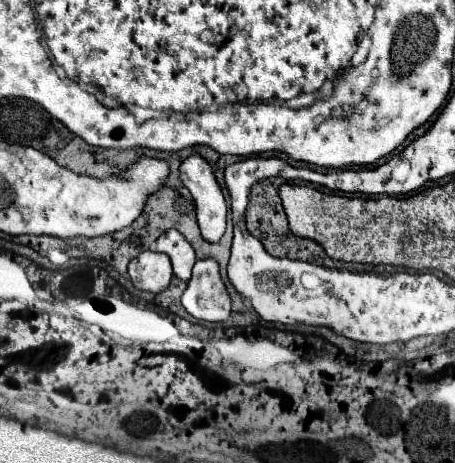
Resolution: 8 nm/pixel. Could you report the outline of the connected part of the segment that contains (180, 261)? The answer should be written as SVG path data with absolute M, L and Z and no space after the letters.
M178 230L164 232L164 234L156 240L156 250L170 256L174 276L178 276L178 278L184 280L184 282L190 280L190 276L192 276L192 266L194 266L194 262L196 262L196 254L194 254L194 248L190 246L190 242L188 242Z

